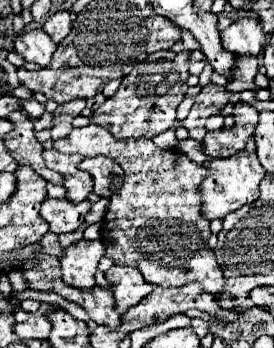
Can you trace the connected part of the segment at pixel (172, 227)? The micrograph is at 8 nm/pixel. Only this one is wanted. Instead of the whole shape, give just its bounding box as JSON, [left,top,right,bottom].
[55,123,225,295]

